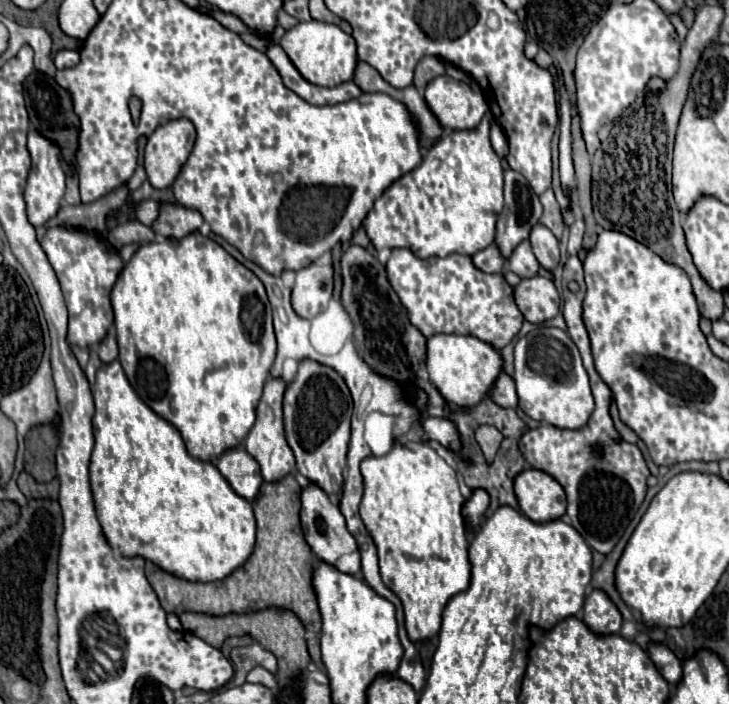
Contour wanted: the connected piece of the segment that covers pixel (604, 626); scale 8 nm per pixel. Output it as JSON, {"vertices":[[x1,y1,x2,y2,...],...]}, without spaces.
{"vertices":[[592,589,584,601,584,623,598,635,618,633,622,615,602,589]]}

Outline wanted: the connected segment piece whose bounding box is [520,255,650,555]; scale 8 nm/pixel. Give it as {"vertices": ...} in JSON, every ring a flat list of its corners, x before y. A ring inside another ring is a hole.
{"vertices":[[572,255,564,265,562,295,564,295,562,313,568,325,568,335,580,349,584,369,590,377,592,393,596,399,596,409,590,421,586,423,586,427,578,431,562,431,550,425,540,425,536,429,530,429,520,439,520,451,534,469,542,469,550,473,564,487,566,501,568,501,566,515,570,525,586,539,586,543,594,551,608,555,620,541,622,531,628,527,630,515,634,515,638,511,638,505,642,505,644,495,648,491,646,479,650,471,646,467,646,461,640,449,632,443,626,443,620,437,610,417,610,403,614,395,594,369,594,361,590,353,590,337,582,321,582,301,586,295,584,271,582,271,582,261,576,255]]}

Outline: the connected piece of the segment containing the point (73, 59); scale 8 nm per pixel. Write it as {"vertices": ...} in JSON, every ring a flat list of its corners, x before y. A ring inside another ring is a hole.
{"vertices":[[68,49,68,51,60,51,60,53,56,55,54,65,56,65,56,69,68,69,68,67,74,67,74,65,78,63,78,59,80,59,78,51]]}

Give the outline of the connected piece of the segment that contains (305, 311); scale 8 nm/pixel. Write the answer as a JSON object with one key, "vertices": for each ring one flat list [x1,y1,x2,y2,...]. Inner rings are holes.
{"vertices":[[308,265,296,271,292,287,292,309,302,319,312,319,322,313,332,295,332,267]]}

